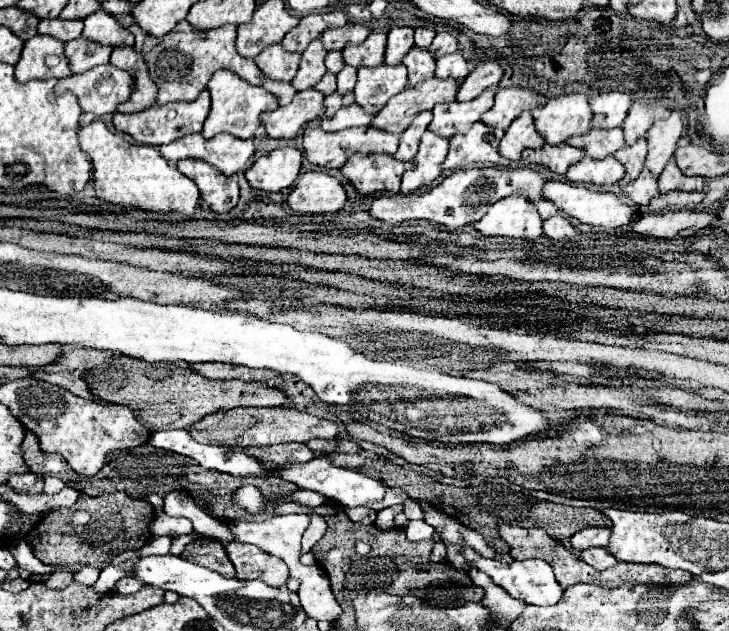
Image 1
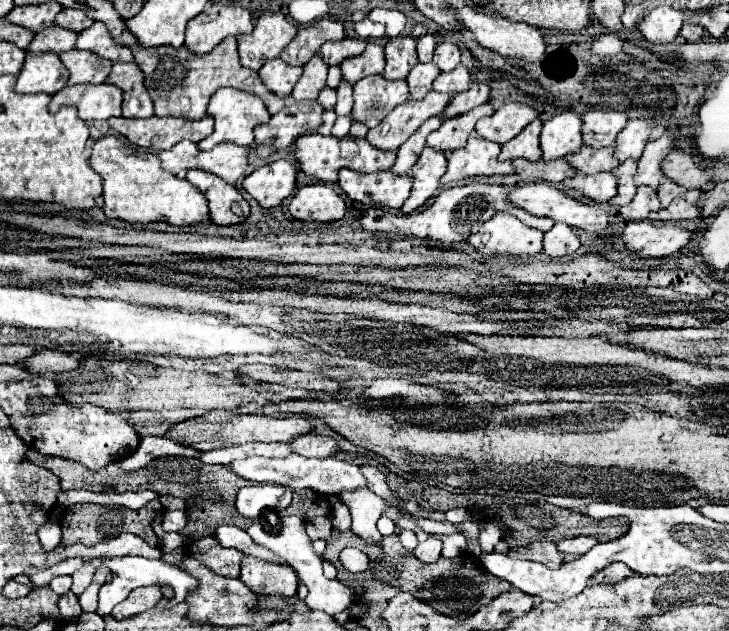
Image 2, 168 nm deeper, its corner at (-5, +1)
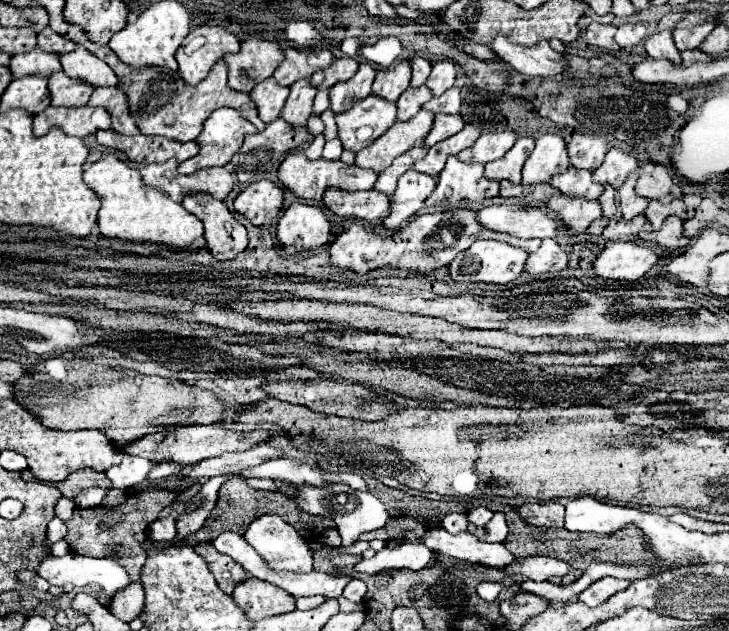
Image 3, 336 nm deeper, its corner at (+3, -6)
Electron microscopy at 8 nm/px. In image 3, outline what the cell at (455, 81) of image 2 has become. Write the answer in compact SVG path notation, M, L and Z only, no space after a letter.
M451 87L443 95L431 97L423 107L433 113L459 113L461 91L459 91L459 87Z

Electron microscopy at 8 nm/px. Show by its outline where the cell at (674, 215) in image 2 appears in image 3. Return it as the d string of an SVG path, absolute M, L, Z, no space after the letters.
M677 215L667 217L663 221L663 225L661 225L659 231L639 233L639 237L643 241L651 241L655 245L661 245L661 247L665 247L669 251L675 251L675 249L681 249L681 247L691 245L691 239L683 235L683 221Z

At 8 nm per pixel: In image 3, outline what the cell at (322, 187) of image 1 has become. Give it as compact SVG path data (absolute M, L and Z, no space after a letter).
M301 201L289 205L277 223L277 237L289 253L325 245L329 231L331 223L325 217L323 207Z

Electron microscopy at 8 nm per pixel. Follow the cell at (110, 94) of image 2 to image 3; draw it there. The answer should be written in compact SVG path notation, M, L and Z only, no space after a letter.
M47 107L45 111L41 111L39 115L33 117L33 133L35 135L45 135L53 125L61 127L67 135L75 135L75 137L87 137L99 129L111 129L111 115L103 109L103 107Z

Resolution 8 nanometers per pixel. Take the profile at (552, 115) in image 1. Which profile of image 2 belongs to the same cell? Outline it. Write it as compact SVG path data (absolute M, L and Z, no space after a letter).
M561 112L547 120L541 130L543 160L557 160L583 146L581 140L581 116L575 112Z

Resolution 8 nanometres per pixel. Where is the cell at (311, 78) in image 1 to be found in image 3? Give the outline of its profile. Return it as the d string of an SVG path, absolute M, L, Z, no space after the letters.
M299 79L291 85L291 93L285 101L281 117L293 127L303 127L313 111L313 97L317 89L311 85L311 79Z

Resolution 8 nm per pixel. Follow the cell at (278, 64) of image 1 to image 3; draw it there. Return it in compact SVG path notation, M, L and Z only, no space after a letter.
M273 77L263 79L251 91L251 99L257 103L259 117L265 123L271 123L273 119L277 119L281 115L281 109L283 109L287 95L289 95L289 87L279 85Z

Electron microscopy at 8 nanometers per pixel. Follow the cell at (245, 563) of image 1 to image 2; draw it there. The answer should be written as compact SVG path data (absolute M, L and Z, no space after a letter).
M245 556L241 564L241 580L255 594L279 594L291 598L297 594L297 574L291 566L269 564L253 556Z

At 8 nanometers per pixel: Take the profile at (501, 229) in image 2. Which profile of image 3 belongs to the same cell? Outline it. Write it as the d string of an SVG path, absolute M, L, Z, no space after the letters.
M479 239L475 241L467 251L461 251L449 265L449 273L453 281L485 281L485 283L499 283L507 285L515 281L523 271L525 271L525 261L527 261L527 251L521 247L507 245L503 241L495 239Z

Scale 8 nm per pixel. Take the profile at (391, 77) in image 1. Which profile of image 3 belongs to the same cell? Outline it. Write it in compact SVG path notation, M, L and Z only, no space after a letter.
M377 95L357 99L349 111L335 117L343 147L355 153L383 135L395 123L395 119L397 103L381 99Z

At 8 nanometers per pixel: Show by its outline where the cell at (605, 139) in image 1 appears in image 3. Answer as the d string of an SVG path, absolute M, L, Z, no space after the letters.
M569 167L567 171L553 175L553 179L549 183L565 195L579 195L579 197L587 197L587 199L597 199L603 193L603 185L593 181L591 169Z

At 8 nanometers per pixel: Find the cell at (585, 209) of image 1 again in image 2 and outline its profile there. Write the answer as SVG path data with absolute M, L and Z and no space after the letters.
M543 182L541 184L515 186L507 194L507 200L511 200L511 204L517 204L517 208L523 208L523 210L527 210L533 216L545 216L545 218L551 218L555 222L569 224L571 228L599 232L599 230L607 228L607 224L609 224L609 214L601 208L601 204L597 204L597 202L579 202L579 200L567 196L565 192L553 188L551 184L543 184Z

